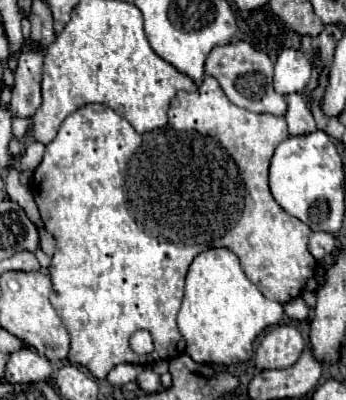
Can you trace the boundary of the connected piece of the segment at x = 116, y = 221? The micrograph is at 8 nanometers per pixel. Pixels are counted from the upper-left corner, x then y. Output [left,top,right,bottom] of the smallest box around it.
[29,77,317,379]

